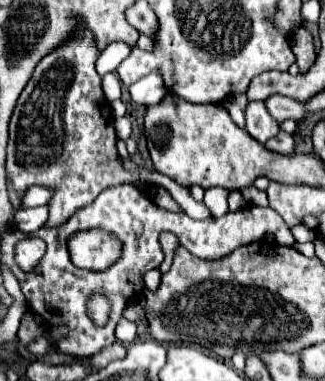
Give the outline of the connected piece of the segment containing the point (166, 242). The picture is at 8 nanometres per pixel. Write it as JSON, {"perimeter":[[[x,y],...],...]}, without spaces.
{"perimeter":[[[160,233],[160,245],[162,245],[162,251],[164,251],[164,261],[158,269],[160,269],[160,273],[166,273],[172,265],[172,253],[180,243],[172,233]]]}

